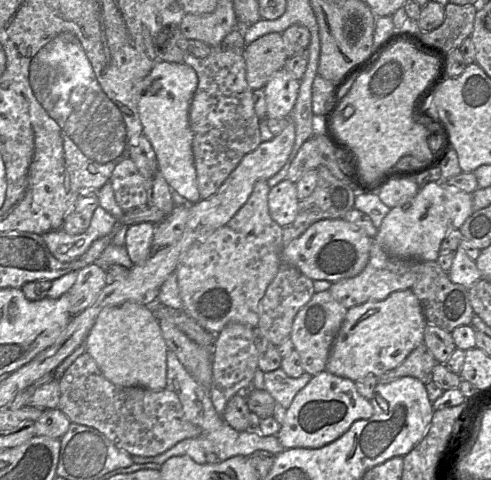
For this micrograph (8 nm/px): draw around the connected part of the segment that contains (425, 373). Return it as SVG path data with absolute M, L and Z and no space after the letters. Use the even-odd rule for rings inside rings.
M425 343L415 348L396 368L380 375L378 384L390 383L401 377L410 376L419 379L425 385L432 382L432 371L438 362Z

